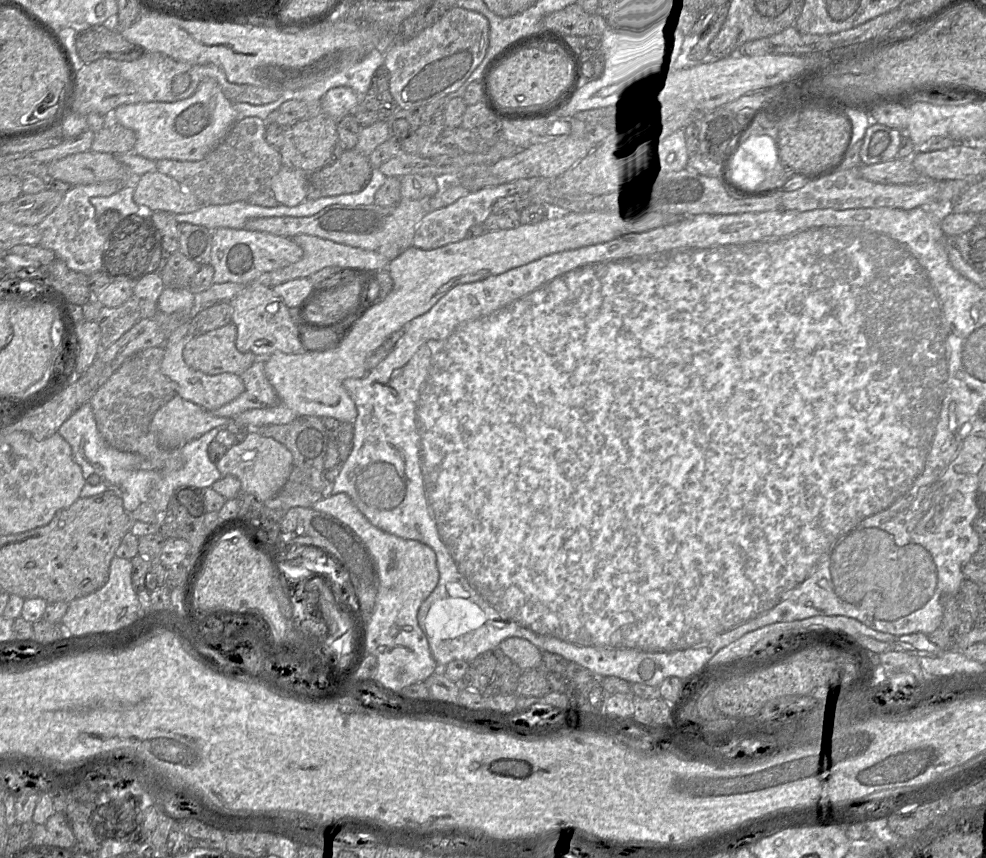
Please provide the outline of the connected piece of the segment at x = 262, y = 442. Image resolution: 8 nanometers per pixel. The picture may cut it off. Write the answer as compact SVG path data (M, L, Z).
M254 430L216 462L222 476L235 476L241 483L241 493L253 495L260 502L274 497L286 484L293 464L292 453L285 445L273 438L258 434Z

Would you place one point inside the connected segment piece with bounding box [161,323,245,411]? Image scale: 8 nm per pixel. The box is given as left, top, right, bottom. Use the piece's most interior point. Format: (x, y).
(210, 392)

